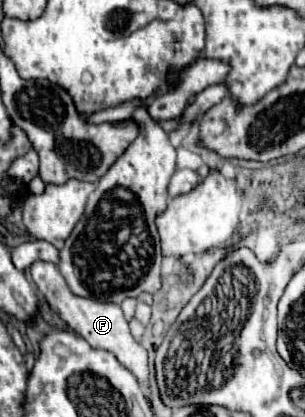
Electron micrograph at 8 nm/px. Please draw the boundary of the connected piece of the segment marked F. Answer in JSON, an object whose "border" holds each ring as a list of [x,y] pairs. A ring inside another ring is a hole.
{"border":[[[37,260],[31,264],[29,268],[33,282],[37,284],[39,292],[45,296],[45,300],[49,302],[49,306],[61,316],[61,320],[73,330],[77,332],[81,338],[85,338],[93,348],[105,348],[111,354],[115,354],[119,358],[119,362],[123,362],[123,366],[127,366],[127,370],[131,370],[135,374],[135,378],[139,380],[139,384],[147,384],[147,376],[149,376],[149,366],[147,366],[147,350],[143,350],[143,346],[131,336],[127,320],[121,312],[121,308],[113,302],[99,302],[95,298],[83,298],[77,296],[69,290],[65,278],[61,276],[59,268],[51,262],[43,262]]]}

